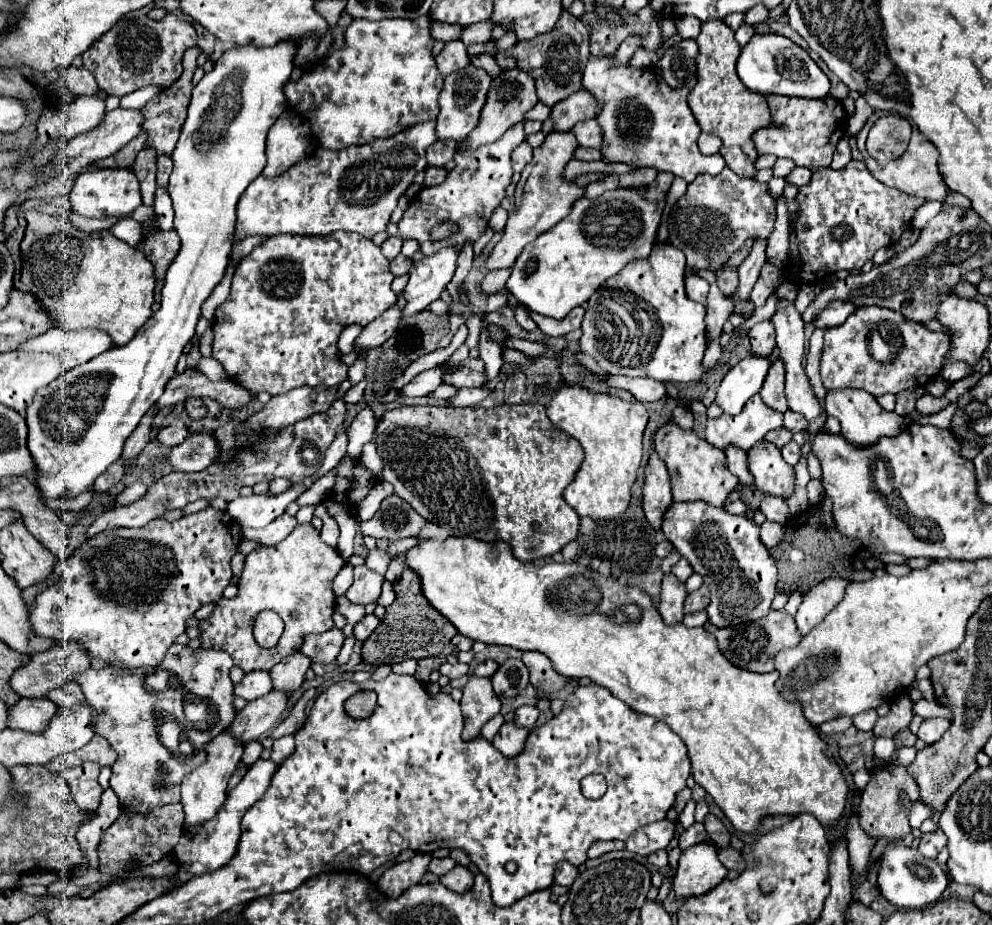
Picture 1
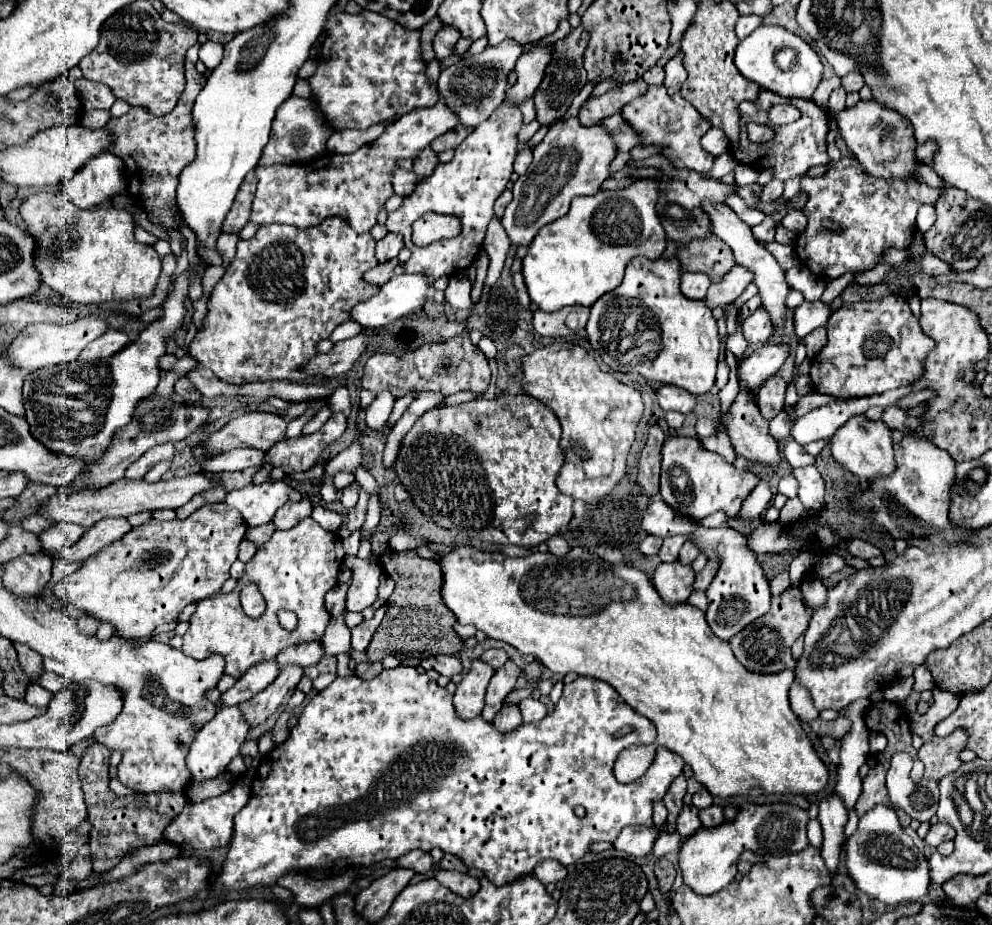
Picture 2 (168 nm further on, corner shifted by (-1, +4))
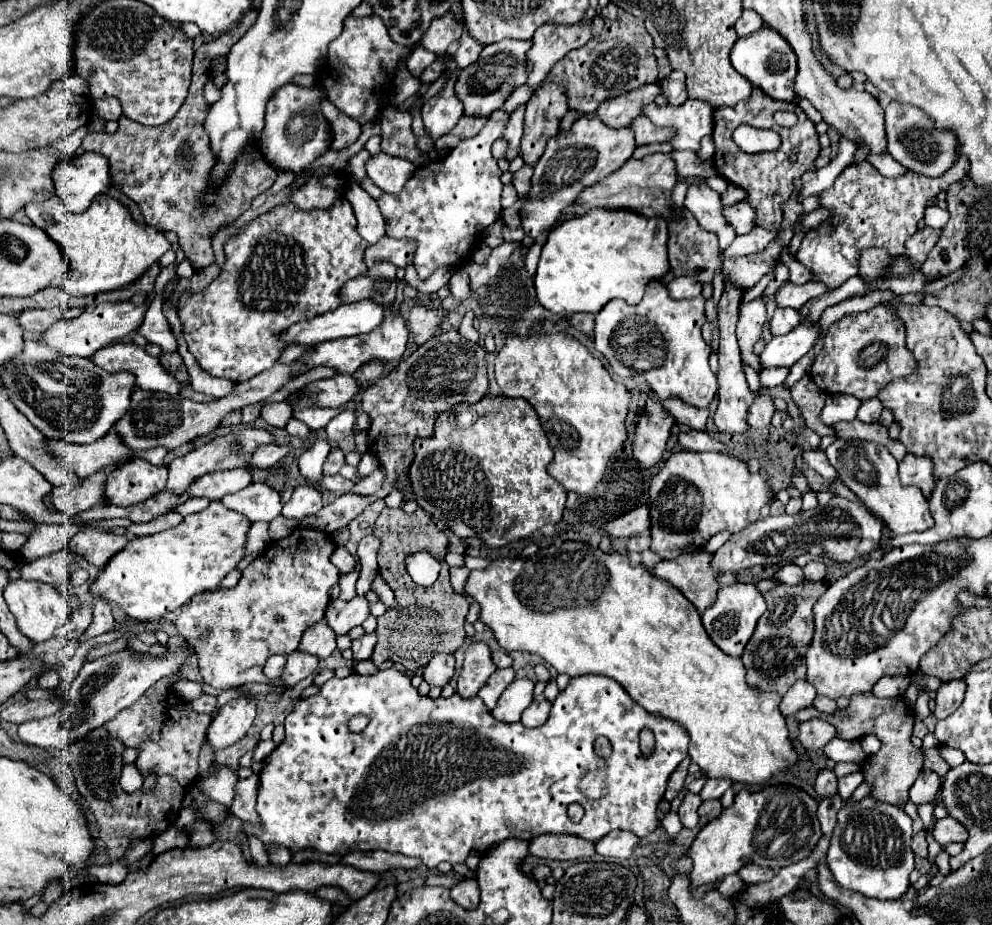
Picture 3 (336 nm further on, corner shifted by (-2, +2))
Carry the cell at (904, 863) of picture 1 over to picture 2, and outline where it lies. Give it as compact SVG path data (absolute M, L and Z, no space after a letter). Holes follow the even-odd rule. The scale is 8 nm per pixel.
M876 806L860 818L858 830L846 838L846 866L856 886L868 896L886 906L900 906L904 902L918 902L930 888L928 858L916 848L912 838L900 828L892 808Z

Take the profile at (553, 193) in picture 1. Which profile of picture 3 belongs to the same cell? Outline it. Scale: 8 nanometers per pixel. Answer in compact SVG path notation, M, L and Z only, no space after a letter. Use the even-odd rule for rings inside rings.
M579 116L571 130L559 132L547 142L545 154L535 164L533 186L531 192L523 198L521 208L521 224L523 232L531 238L537 238L545 230L549 230L559 218L563 208L571 206L579 192L587 186L593 186L603 176L609 176L617 168L621 168L635 152L637 144L631 128L609 128L599 116Z

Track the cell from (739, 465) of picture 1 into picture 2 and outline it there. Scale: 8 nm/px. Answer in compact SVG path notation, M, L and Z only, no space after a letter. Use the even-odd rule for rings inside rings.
M718 432L716 436L710 436L710 438L700 438L700 442L706 446L706 450L718 452L718 454L722 454L726 458L726 462L734 464L736 454L734 454L734 446L730 442L730 436L726 432Z

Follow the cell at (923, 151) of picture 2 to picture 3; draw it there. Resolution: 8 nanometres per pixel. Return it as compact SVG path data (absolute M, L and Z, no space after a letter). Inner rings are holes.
M889 102L889 106L885 108L885 132L887 132L887 154L893 156L893 160L897 160L911 172L937 178L945 174L959 158L957 150L959 140L955 140L955 134L935 128L933 120L915 106Z

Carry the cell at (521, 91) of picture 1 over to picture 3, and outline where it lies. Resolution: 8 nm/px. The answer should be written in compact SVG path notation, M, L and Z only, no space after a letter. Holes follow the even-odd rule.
M591 20L573 26L565 24L543 24L533 36L533 48L527 54L529 86L537 86L545 80L549 70L571 50L585 46L591 38Z

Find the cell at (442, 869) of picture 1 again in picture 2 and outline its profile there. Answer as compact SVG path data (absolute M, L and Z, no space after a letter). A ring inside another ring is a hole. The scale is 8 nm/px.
M412 850L410 854L404 854L402 858L398 858L398 866L400 868L412 868L414 872L430 872L436 868L430 852L424 852L424 850Z

